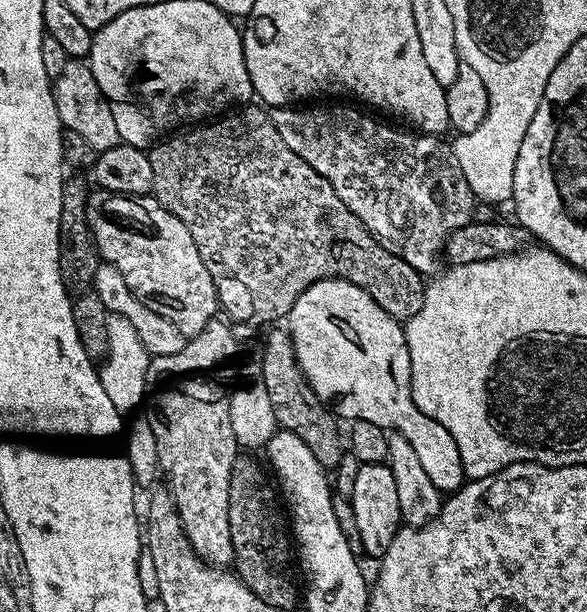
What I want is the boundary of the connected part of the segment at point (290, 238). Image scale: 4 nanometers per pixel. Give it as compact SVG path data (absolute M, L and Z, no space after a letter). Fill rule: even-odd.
M248 105L235 113L225 114L215 121L208 121L203 125L192 125L179 133L169 134L167 137L161 138L148 151L150 169L154 169L152 195L170 213L174 213L174 217L178 217L178 221L182 221L182 225L186 225L186 229L190 229L190 237L194 237L194 241L198 245L198 253L202 253L202 261L206 265L206 269L210 269L210 277L214 281L216 290L216 301L222 308L223 314L233 324L249 323L252 327L260 327L263 323L276 325L287 317L290 309L294 309L294 301L298 301L298 297L302 297L302 293L306 289L310 289L310 285L323 279L345 279L358 285L358 289L362 289L368 294L379 307L386 309L386 313L390 313L390 317L401 321L414 317L414 313L418 313L418 309L422 309L426 286L425 276L418 274L410 265L406 265L406 261L402 261L402 257L387 251L370 234L366 225L362 225L362 221L358 221L358 217L354 217L354 213L350 213L350 209L346 209L346 205L342 205L342 197L338 197L338 193L334 193L334 185L330 185L330 181L326 181L326 177L322 177L322 173L314 173L314 169L310 169L310 165L306 165L306 161L302 161L302 157L298 157L298 153L294 153L294 149L290 149L290 145L286 145L286 141L282 141L278 129L274 129L271 114L259 106L256 106L257 108L252 106Z

